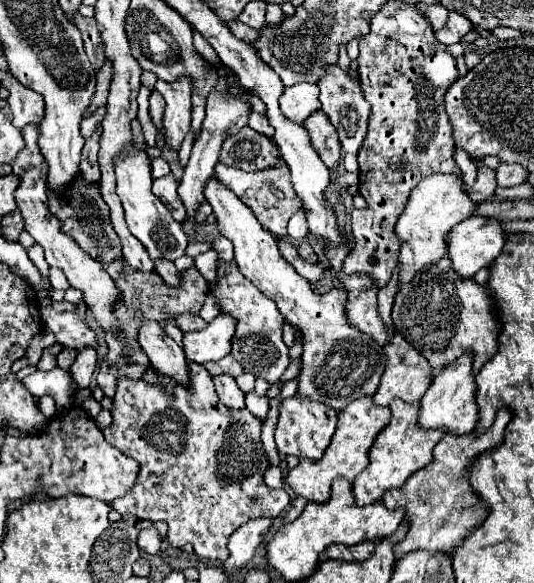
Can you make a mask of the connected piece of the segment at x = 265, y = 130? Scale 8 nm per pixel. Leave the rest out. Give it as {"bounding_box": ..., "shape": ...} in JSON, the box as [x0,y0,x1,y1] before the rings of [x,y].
{"bounding_box":[249,112,275,138],"shape":[[[251,112],[251,116],[249,116],[249,126],[251,126],[255,132],[259,132],[259,134],[263,134],[263,136],[267,136],[267,138],[273,138],[273,134],[275,134],[273,126],[269,124],[269,120],[267,120],[265,116],[257,114],[257,112]]]}

